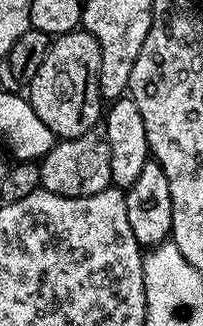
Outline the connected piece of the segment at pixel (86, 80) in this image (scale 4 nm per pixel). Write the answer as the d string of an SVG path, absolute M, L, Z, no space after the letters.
M83 30L55 37L48 45L46 58L42 58L42 66L38 66L38 74L27 81L26 88L26 99L32 104L34 114L60 140L73 140L93 131L102 120L98 42Z

